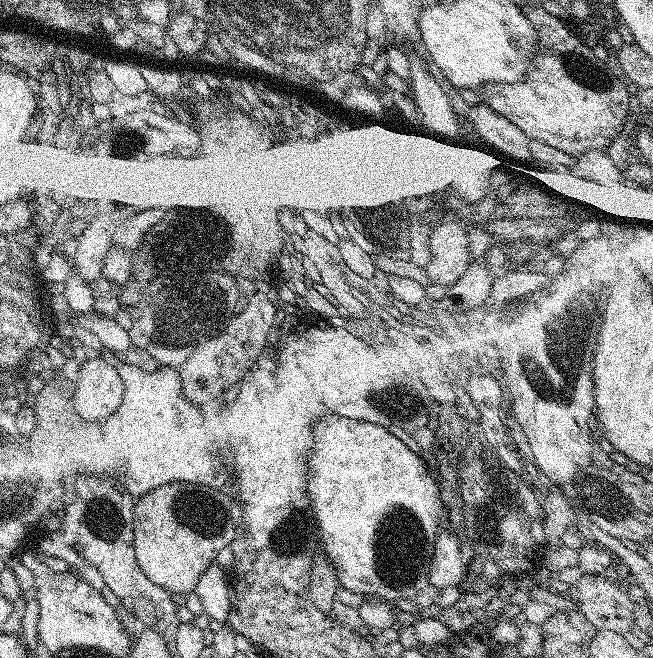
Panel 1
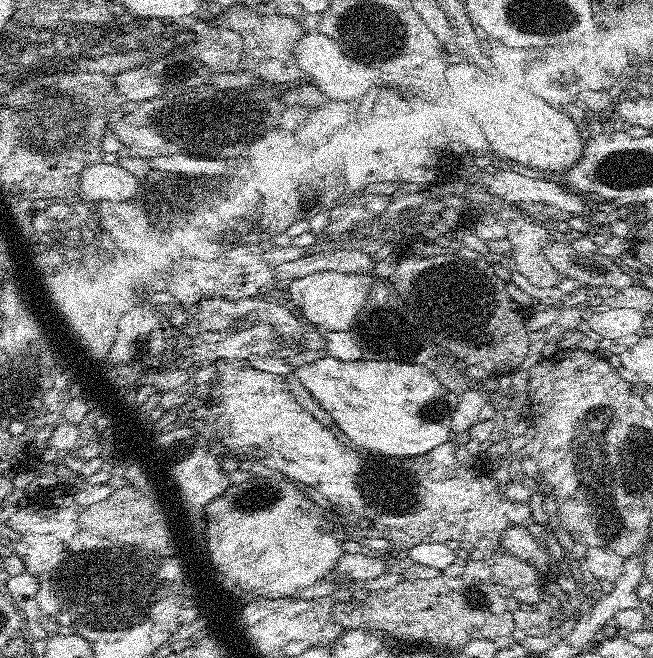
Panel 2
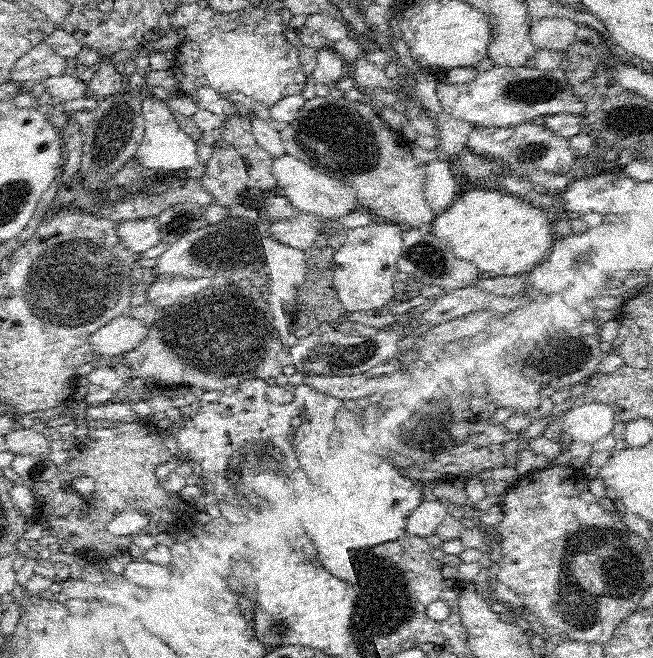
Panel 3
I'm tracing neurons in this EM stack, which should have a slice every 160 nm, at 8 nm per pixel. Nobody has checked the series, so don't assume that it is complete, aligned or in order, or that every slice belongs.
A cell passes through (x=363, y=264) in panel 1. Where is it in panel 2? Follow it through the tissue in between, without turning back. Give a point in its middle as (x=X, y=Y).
(x=102, y=182)

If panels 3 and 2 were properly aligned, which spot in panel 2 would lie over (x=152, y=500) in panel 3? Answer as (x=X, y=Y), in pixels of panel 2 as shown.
(x=116, y=371)

